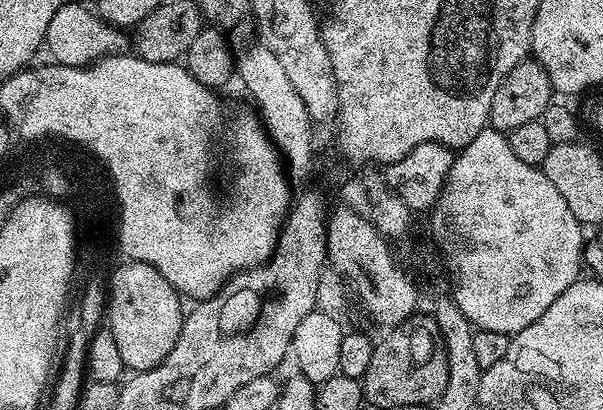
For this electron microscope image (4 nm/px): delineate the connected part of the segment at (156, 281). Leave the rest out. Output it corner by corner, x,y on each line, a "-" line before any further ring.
124,261
121,264
121,267
116,267
110,275
106,330
114,337
118,353
129,372
154,369
154,365
162,362
166,353
174,349
174,341
178,341
178,333
184,324
186,307
180,304
180,292
149,263

